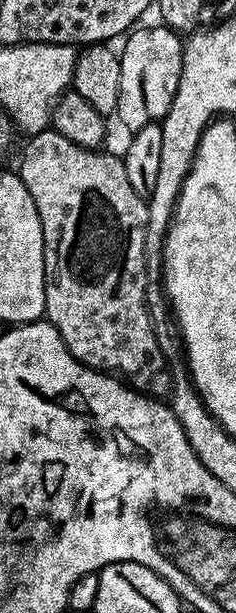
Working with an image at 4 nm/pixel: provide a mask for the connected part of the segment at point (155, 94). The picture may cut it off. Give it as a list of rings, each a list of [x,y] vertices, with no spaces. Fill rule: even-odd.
[[[156,24],[149,25],[146,29],[134,28],[124,38],[125,46],[120,46],[119,49],[121,70],[119,71],[119,103],[115,117],[116,120],[121,120],[129,131],[164,121],[175,99],[175,91],[179,91],[185,50],[182,38],[168,25]]]

